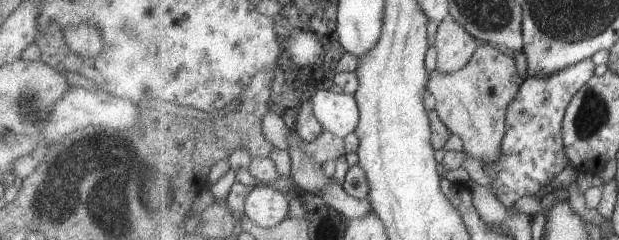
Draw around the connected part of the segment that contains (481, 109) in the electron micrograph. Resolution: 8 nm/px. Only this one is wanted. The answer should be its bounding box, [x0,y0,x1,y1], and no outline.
[429,43,524,163]

